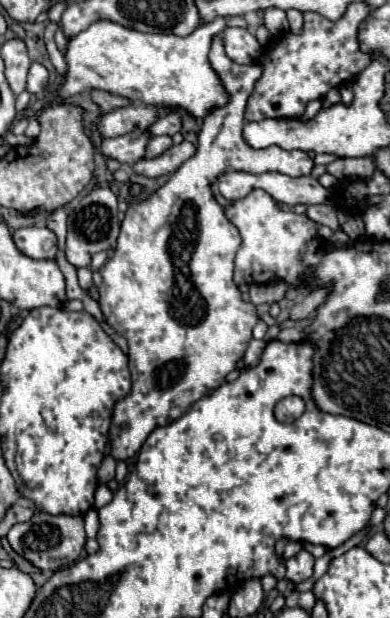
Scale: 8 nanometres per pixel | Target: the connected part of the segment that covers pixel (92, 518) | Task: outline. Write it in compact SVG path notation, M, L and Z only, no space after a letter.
M91 508L91 510L83 516L83 520L85 520L85 532L87 532L87 536L89 536L89 538L95 538L95 536L97 536L97 530L99 530L97 510Z

